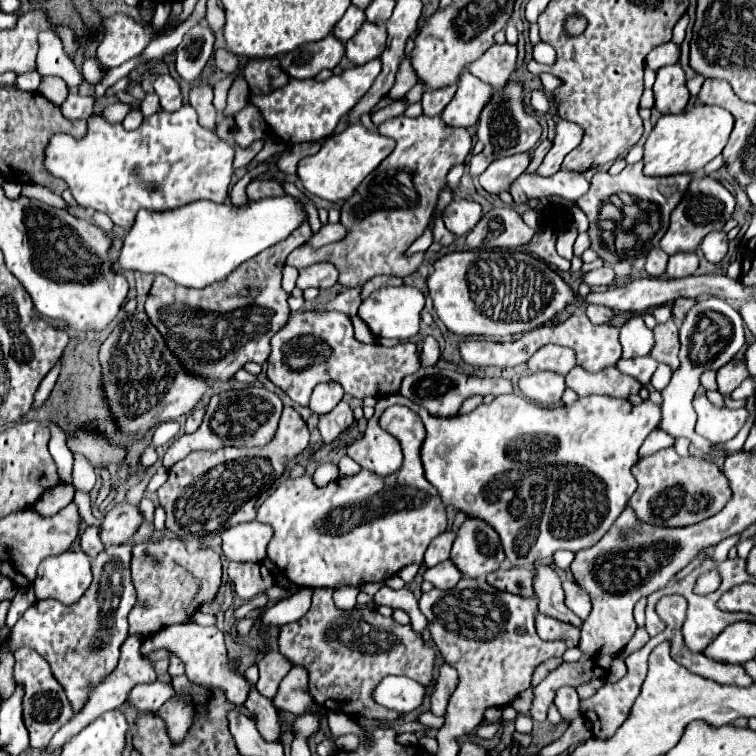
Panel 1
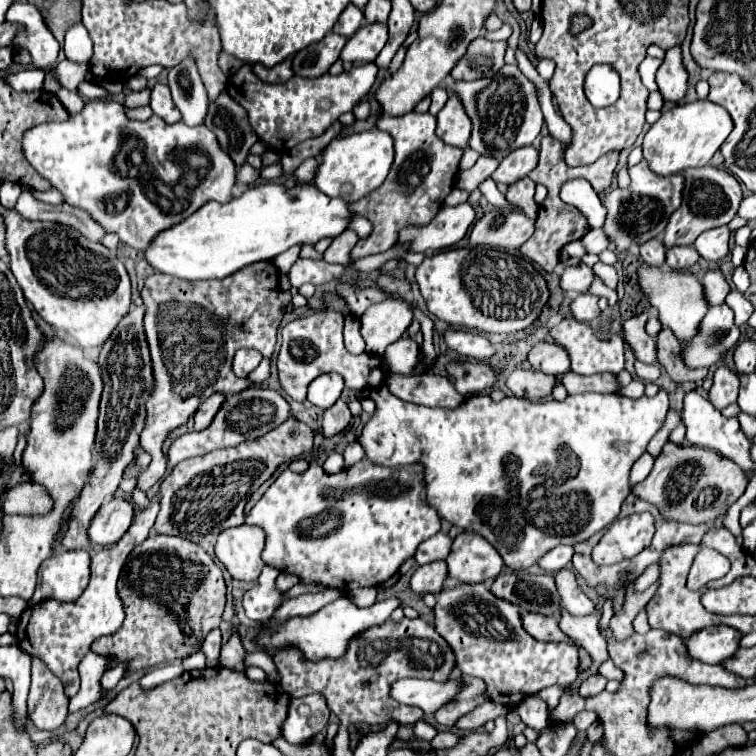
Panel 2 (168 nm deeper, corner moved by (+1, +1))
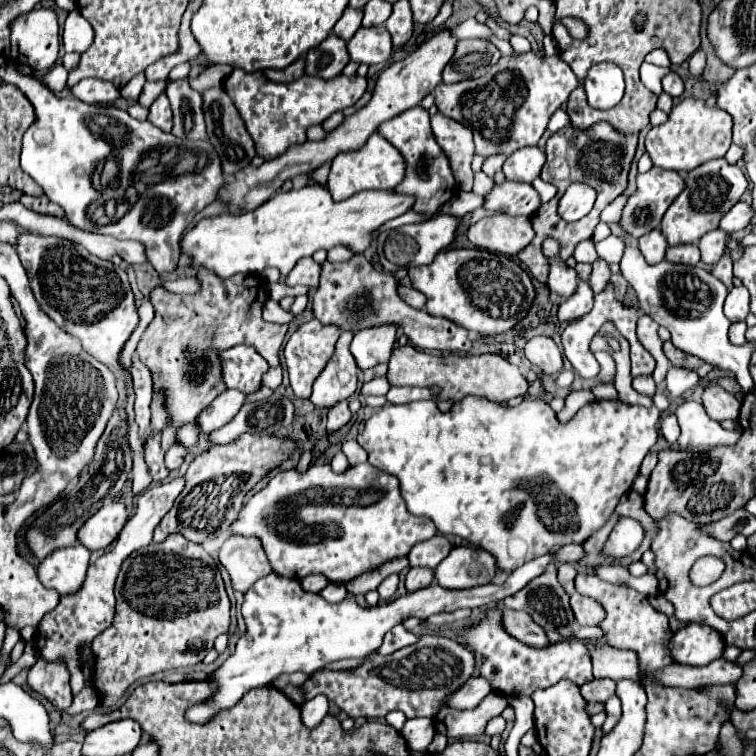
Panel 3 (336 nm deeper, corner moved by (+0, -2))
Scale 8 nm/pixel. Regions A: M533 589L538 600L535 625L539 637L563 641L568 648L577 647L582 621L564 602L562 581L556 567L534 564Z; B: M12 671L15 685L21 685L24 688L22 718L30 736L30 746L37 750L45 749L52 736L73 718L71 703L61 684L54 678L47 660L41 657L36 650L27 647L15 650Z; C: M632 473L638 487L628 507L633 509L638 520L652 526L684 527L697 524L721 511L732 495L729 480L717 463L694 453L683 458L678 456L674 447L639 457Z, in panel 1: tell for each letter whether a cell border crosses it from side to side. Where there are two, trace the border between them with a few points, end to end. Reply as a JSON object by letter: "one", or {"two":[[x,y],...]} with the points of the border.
{"A":{"two":[[538,613],[544,613],[579,627]]},"B":"one","C":"one"}

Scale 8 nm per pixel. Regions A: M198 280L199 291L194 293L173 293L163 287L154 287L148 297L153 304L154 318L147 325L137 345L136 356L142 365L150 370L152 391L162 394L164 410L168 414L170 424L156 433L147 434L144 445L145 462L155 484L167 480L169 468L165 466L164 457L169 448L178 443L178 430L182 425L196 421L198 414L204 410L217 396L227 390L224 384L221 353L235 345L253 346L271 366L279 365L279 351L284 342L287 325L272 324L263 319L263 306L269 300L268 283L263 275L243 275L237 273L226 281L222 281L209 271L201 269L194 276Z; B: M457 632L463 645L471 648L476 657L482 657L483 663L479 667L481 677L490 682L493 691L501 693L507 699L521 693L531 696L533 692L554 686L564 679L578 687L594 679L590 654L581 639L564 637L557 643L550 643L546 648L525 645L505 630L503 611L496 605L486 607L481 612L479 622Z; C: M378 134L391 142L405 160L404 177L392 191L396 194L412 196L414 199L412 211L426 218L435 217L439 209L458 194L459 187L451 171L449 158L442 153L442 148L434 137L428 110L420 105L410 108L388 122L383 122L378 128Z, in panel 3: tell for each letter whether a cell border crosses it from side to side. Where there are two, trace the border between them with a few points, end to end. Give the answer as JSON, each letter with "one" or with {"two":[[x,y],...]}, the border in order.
{"A":"one","B":"one","C":"one"}

